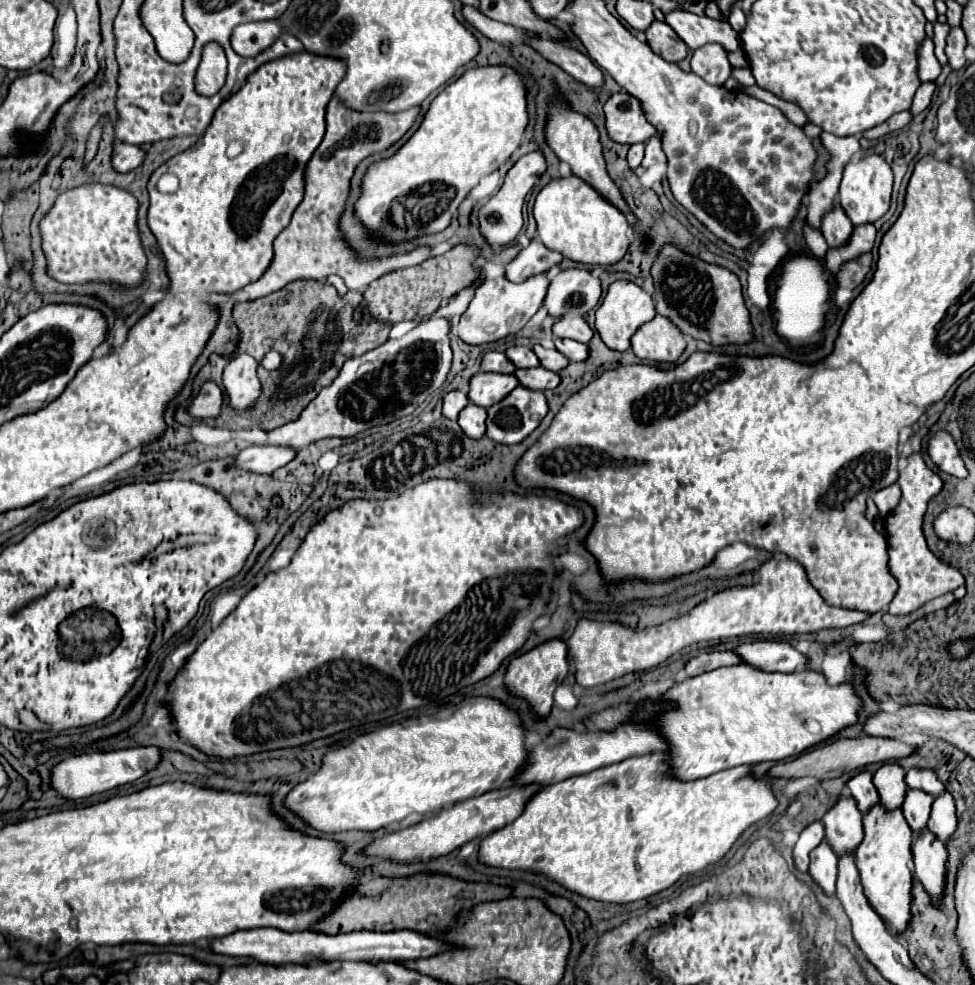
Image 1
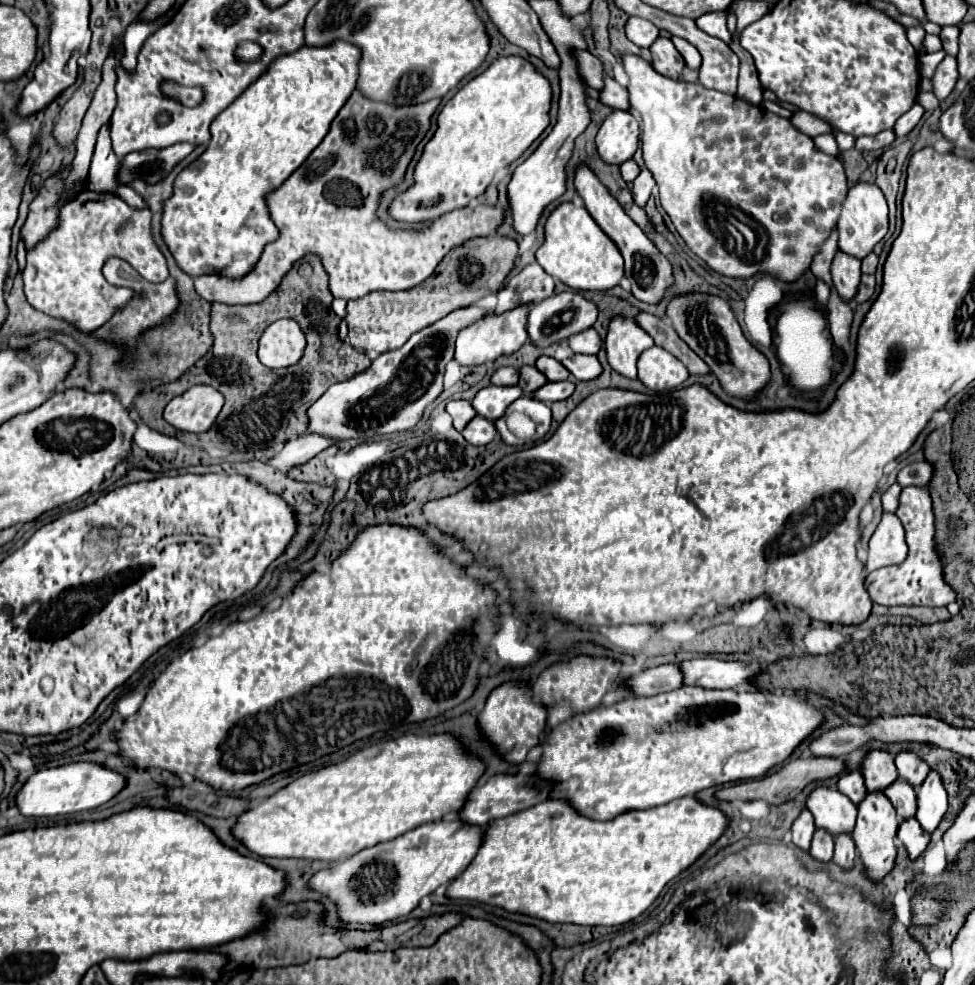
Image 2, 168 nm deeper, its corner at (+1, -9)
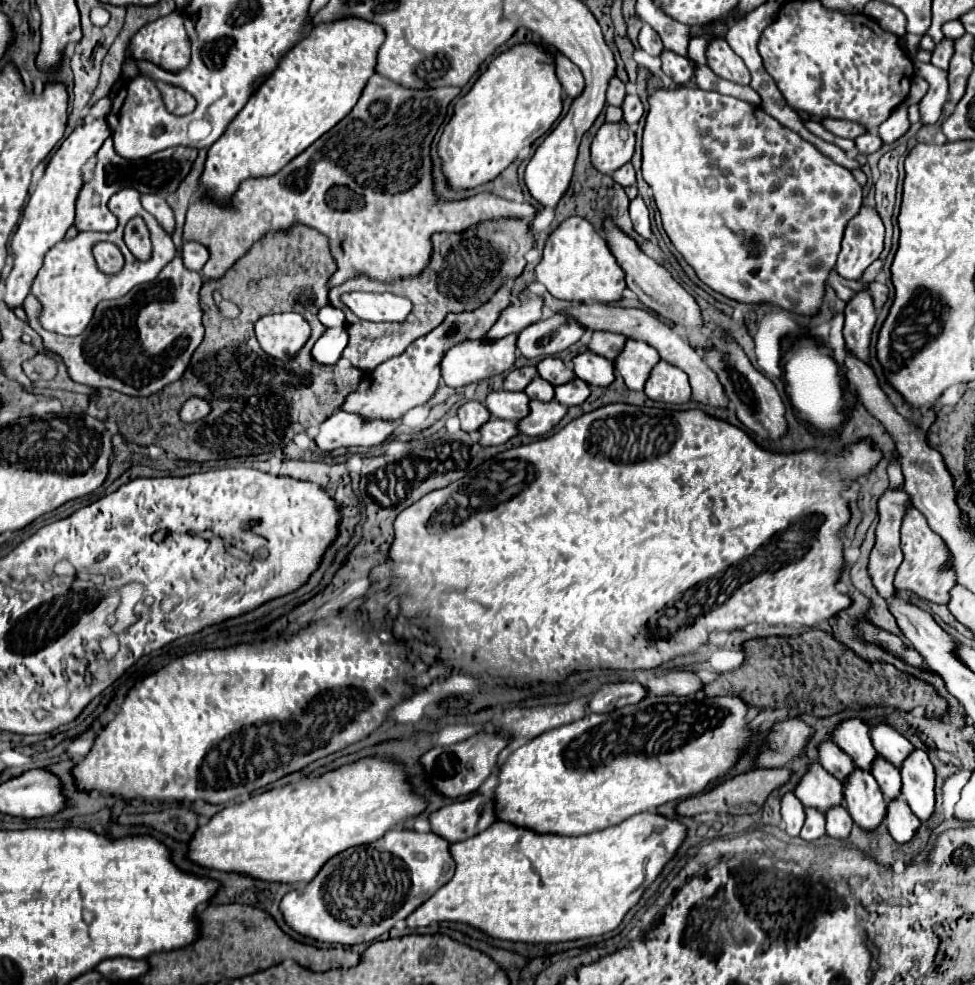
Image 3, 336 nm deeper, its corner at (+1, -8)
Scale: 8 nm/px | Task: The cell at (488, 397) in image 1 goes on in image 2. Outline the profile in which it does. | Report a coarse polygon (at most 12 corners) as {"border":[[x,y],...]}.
{"border":[[487,386],[471,404],[487,420],[499,420],[523,390]]}

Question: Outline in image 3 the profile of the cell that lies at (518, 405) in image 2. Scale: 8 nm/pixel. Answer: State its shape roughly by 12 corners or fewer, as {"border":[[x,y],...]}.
{"border":[[531,401],[529,415],[517,423],[529,437],[547,435],[567,407],[557,401]]}

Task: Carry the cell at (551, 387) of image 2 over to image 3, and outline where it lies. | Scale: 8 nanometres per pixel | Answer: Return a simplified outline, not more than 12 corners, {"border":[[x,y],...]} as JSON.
{"border":[[575,377],[555,387],[561,405],[581,405],[591,393],[589,385]]}

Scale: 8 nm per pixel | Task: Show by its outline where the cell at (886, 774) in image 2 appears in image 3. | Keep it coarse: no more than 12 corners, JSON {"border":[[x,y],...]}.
{"border":[[859,719],[843,721],[833,741],[871,771],[877,749],[871,743],[869,727]]}

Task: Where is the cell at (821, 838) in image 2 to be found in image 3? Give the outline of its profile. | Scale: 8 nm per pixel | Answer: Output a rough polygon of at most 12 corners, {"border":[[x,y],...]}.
{"border":[[805,809],[801,839],[813,843],[825,837],[825,815]]}

